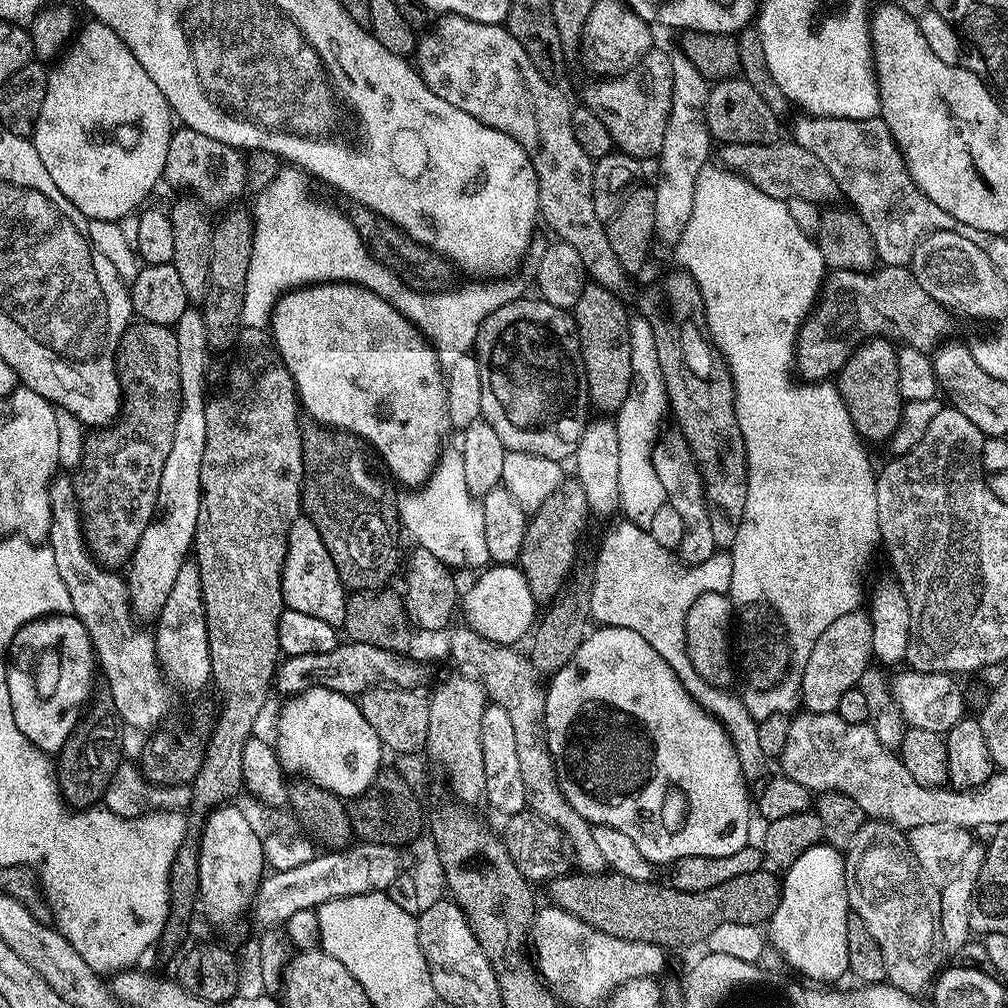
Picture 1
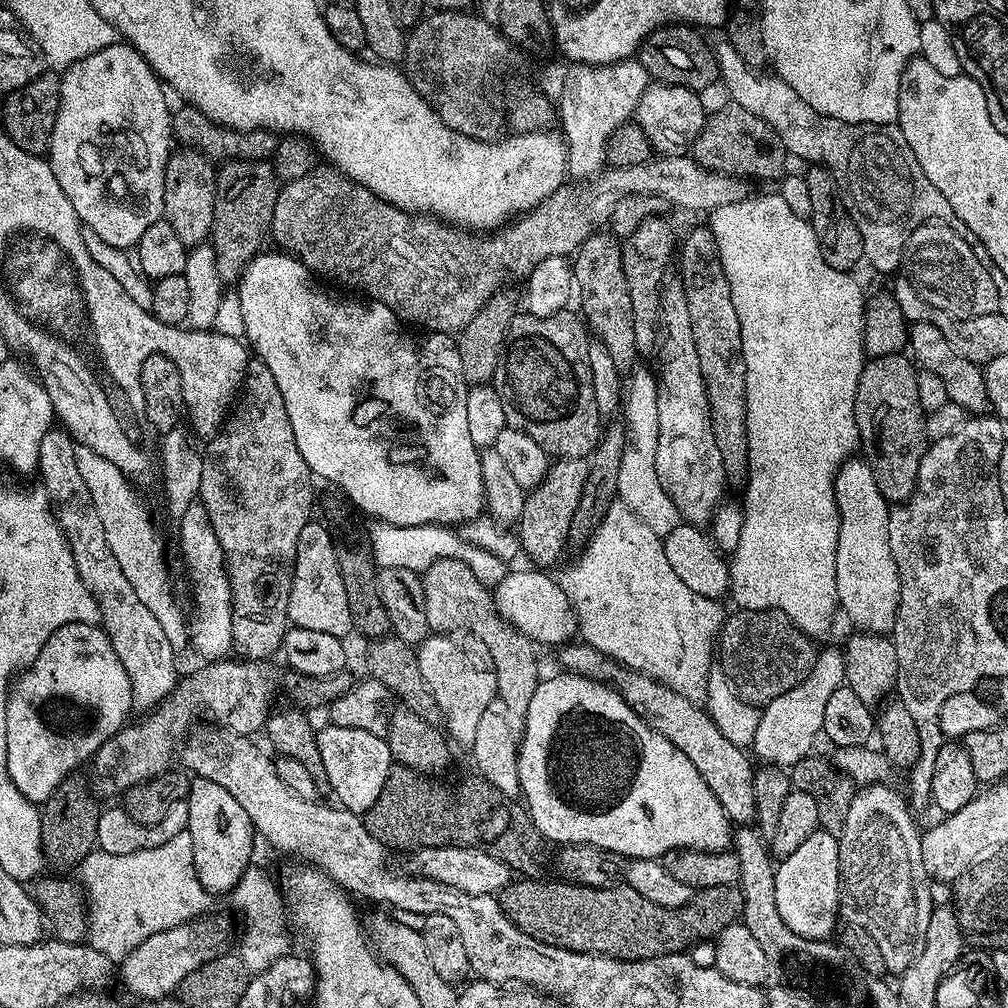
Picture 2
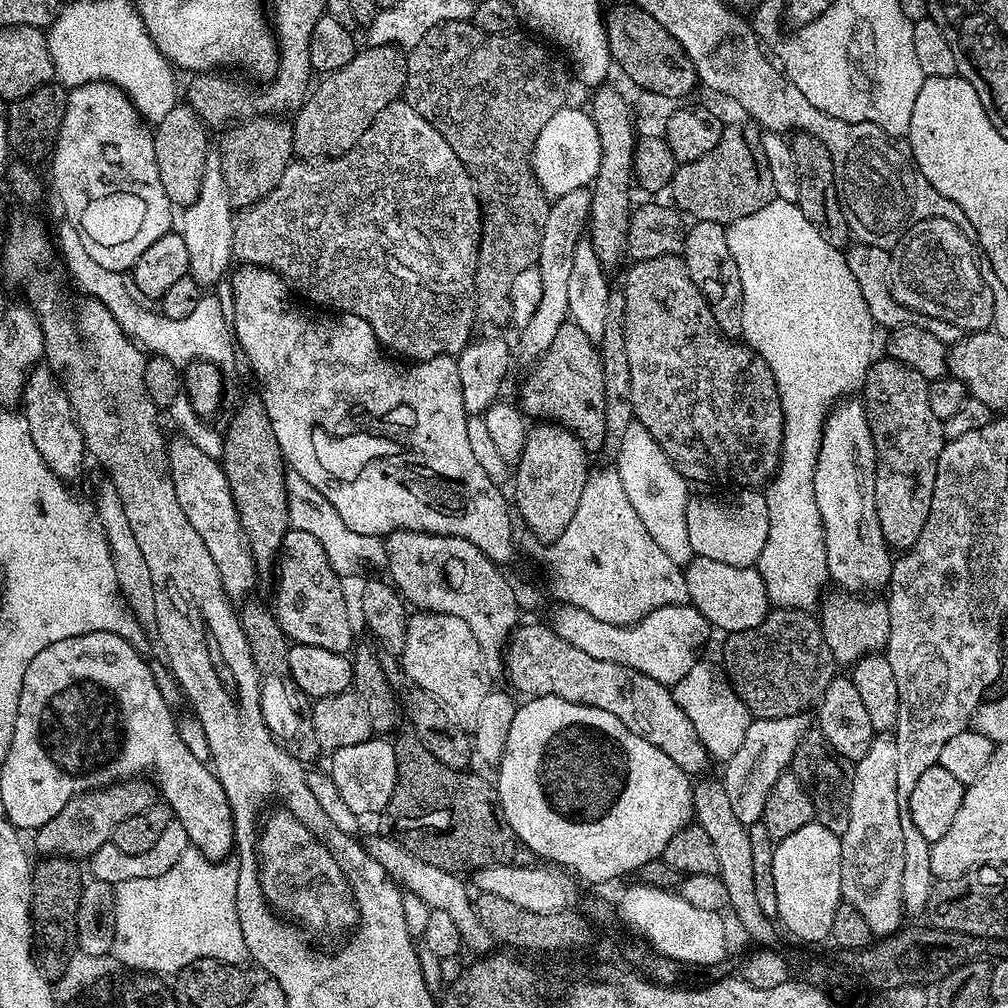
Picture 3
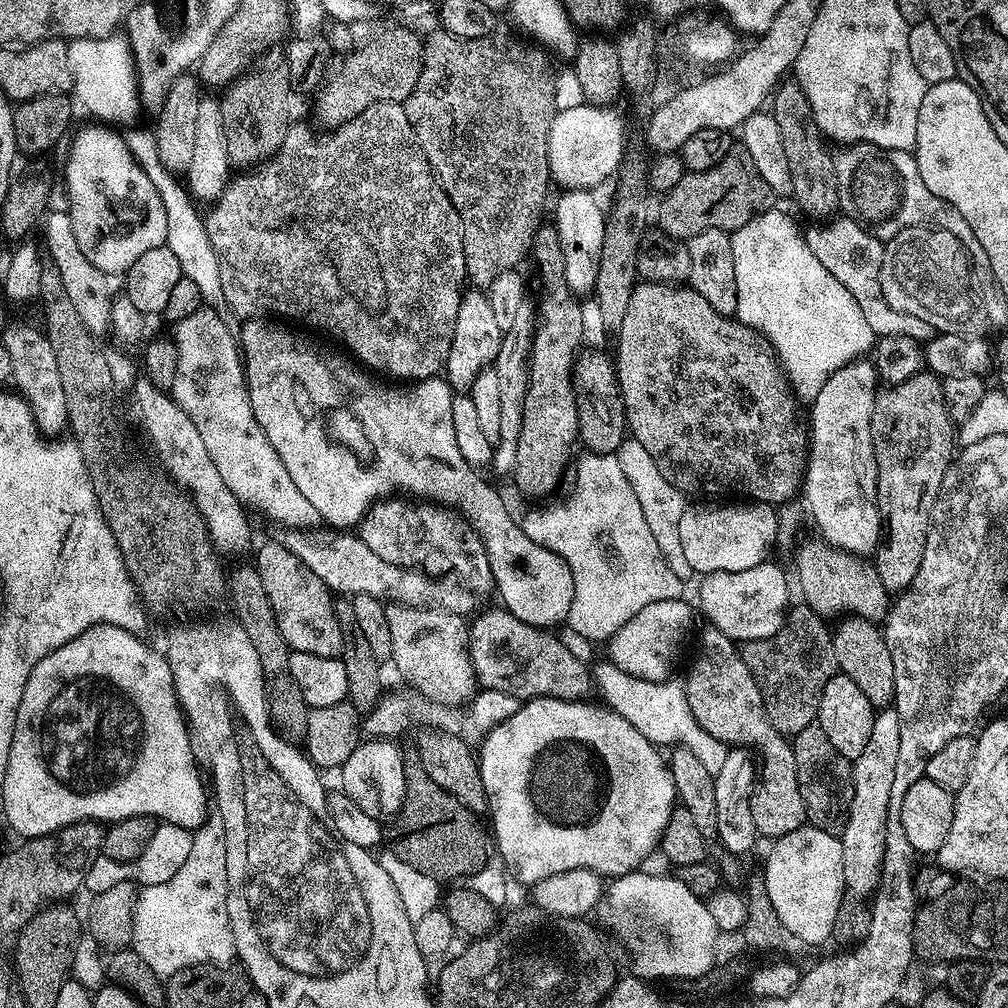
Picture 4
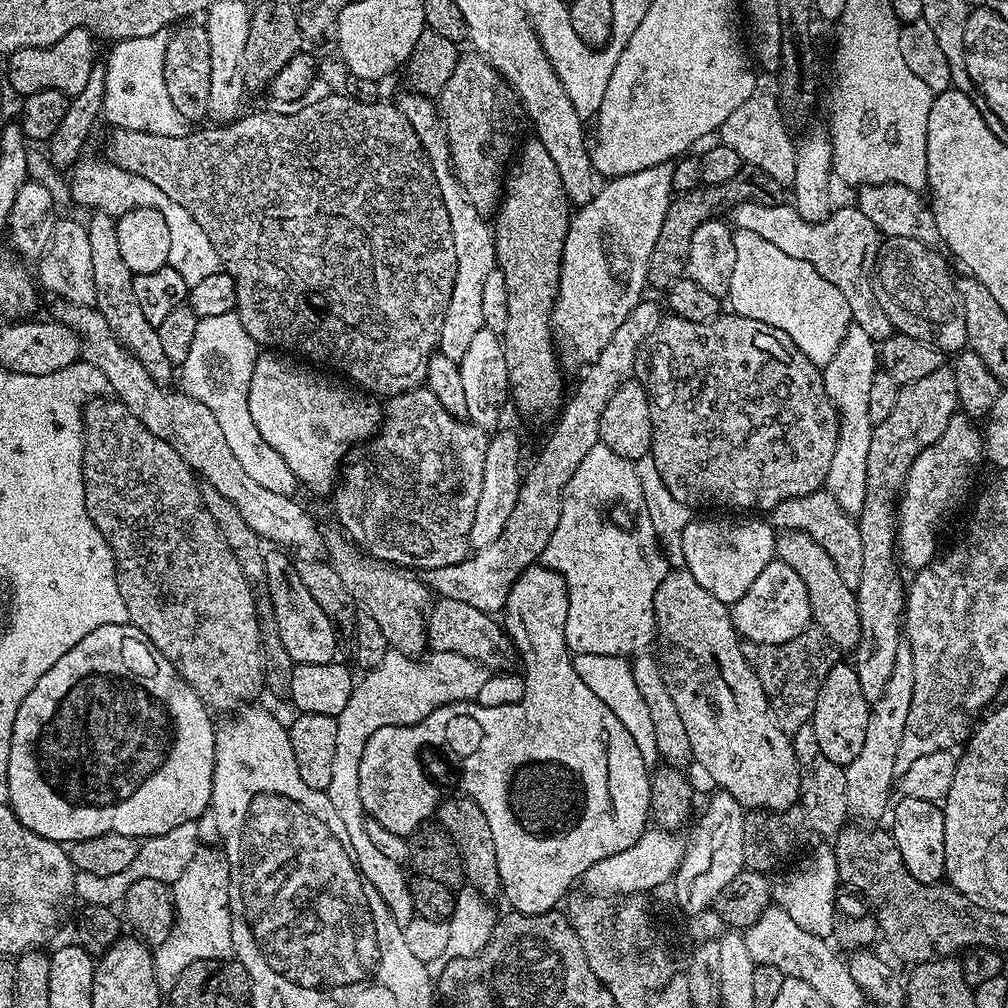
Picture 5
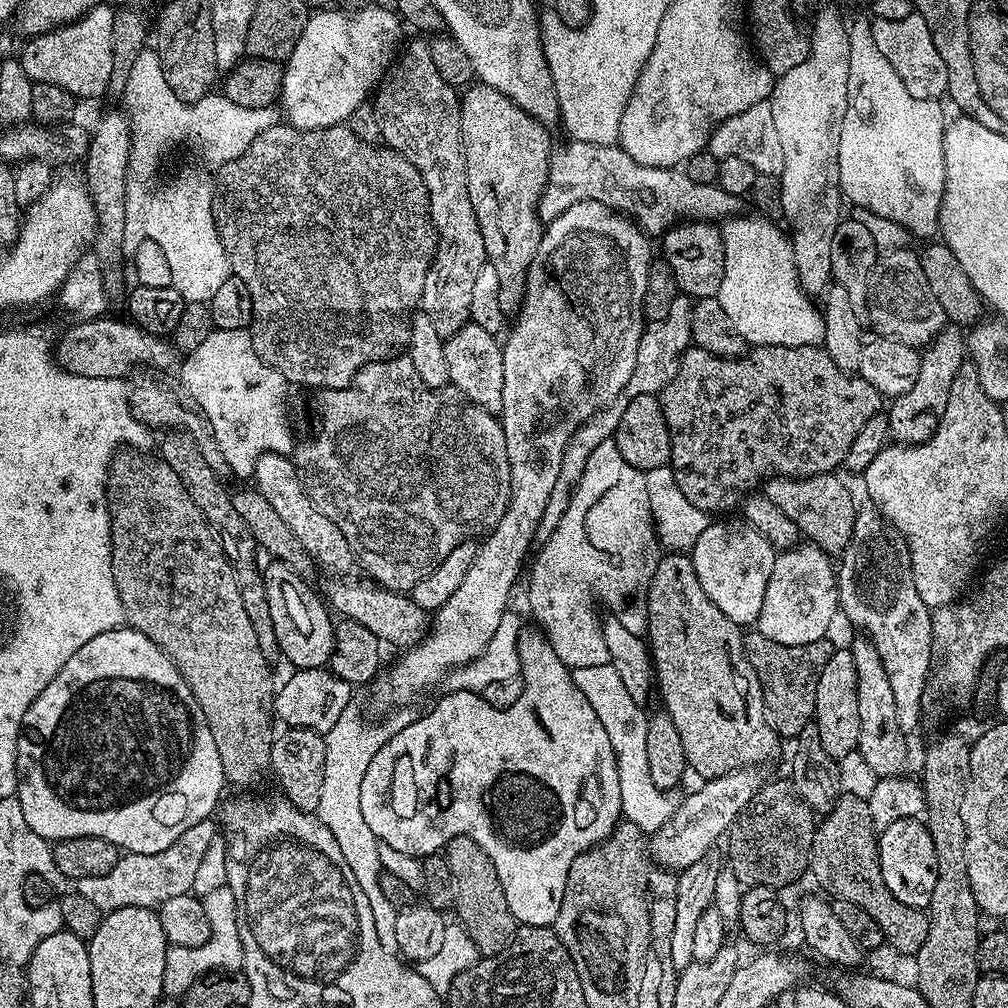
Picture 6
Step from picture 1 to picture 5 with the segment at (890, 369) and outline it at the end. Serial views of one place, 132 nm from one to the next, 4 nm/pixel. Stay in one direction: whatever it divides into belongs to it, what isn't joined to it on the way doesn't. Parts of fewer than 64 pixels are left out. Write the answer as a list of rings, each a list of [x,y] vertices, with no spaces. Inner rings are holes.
[[[943,366],[932,374],[927,374],[918,381],[903,385],[894,402],[894,410],[886,414],[873,427],[870,438],[869,454],[866,457],[866,494],[865,504],[862,506],[858,523],[862,534],[862,578],[854,589],[856,605],[858,606],[858,622],[860,623],[860,642],[854,649],[854,667],[858,674],[858,683],[862,685],[862,694],[866,694],[869,705],[882,698],[882,690],[886,690],[886,682],[890,682],[890,674],[894,674],[894,662],[902,651],[902,617],[906,607],[905,581],[896,580],[898,569],[898,545],[896,543],[896,513],[898,511],[898,497],[904,487],[904,479],[908,476],[910,466],[914,466],[914,458],[926,450],[938,438],[942,438],[942,430],[950,422],[952,416],[957,415],[958,386],[954,383],[951,367]]]

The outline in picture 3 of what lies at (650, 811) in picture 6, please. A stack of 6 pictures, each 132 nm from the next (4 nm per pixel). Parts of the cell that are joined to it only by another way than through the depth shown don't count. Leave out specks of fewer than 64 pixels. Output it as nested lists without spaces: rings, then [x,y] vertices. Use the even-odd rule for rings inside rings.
[[[704,658],[697,659],[696,664],[690,666],[690,674],[686,674],[686,678],[682,678],[672,688],[672,696],[686,714],[686,718],[690,718],[709,757],[713,761],[726,762],[734,758],[734,754],[738,754],[738,746],[742,746],[746,730],[754,717],[740,699],[740,695],[730,687],[729,681],[717,672],[704,661]]]

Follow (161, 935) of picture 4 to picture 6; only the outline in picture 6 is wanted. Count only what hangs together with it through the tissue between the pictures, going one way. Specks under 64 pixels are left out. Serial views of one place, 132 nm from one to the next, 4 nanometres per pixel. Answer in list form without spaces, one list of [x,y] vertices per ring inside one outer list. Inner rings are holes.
[[[221,890],[203,897],[203,906],[208,911],[211,924],[211,938],[202,947],[169,947],[166,967],[163,970],[163,993],[170,998],[180,998],[200,977],[213,970],[236,972],[243,967],[241,936],[237,930],[236,903],[231,892]]]

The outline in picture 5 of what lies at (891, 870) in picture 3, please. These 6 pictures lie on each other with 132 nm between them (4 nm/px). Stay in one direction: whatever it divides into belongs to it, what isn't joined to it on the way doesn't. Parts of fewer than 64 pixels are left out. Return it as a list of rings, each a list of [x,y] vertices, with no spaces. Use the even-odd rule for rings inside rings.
[[[902,650],[898,654],[898,658],[894,662],[894,674],[890,674],[890,682],[886,682],[886,690],[882,690],[882,698],[878,698],[878,702],[874,705],[871,705],[872,709],[872,717],[868,719],[868,725],[866,726],[866,743],[863,744],[862,750],[858,753],[858,758],[854,758],[854,762],[850,762],[846,766],[846,790],[848,791],[848,810],[849,813],[853,817],[856,816],[858,819],[857,821],[860,822],[876,822],[880,815],[887,813],[890,808],[890,800],[888,804],[888,791],[893,791],[894,788],[894,781],[897,779],[896,771],[894,770],[894,758],[898,758],[898,745],[902,743],[902,734],[906,730],[906,714],[910,714],[910,698],[914,696],[914,662],[912,661],[912,656],[910,655],[907,650]]]

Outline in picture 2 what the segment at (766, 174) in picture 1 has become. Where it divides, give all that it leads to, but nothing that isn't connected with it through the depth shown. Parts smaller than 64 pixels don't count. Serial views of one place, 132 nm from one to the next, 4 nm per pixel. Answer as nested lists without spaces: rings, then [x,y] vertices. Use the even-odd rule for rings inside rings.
[[[657,155],[640,165],[605,167],[599,176],[583,185],[584,193],[577,204],[568,186],[561,186],[541,204],[517,215],[511,222],[487,234],[477,234],[438,220],[431,214],[404,212],[381,196],[375,196],[366,186],[356,184],[339,168],[323,167],[316,166],[304,177],[285,183],[280,188],[272,215],[271,239],[276,239],[283,251],[301,260],[309,272],[320,278],[329,276],[350,288],[358,288],[365,292],[365,297],[388,306],[405,325],[417,324],[420,330],[449,334],[459,334],[470,322],[470,318],[478,314],[481,306],[507,285],[504,283],[508,279],[523,281],[532,273],[534,266],[538,266],[538,262],[559,256],[568,258],[575,254],[582,242],[586,242],[586,238],[605,227],[614,206],[628,196],[669,200],[676,208],[708,214],[749,195],[749,185],[741,177],[711,172],[709,168],[702,168],[691,155]]]

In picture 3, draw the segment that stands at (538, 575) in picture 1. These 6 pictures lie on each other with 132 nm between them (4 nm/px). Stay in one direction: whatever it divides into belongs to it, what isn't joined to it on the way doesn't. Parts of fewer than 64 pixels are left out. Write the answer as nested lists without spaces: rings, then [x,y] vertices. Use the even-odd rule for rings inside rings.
[[[536,422],[529,427],[526,446],[520,459],[514,465],[514,480],[516,476],[516,500],[514,496],[514,508],[522,519],[528,523],[528,528],[533,537],[541,542],[551,542],[570,526],[570,518],[578,510],[578,502],[582,498],[582,490],[586,486],[590,475],[588,468],[589,453],[584,443],[568,428],[555,422]]]

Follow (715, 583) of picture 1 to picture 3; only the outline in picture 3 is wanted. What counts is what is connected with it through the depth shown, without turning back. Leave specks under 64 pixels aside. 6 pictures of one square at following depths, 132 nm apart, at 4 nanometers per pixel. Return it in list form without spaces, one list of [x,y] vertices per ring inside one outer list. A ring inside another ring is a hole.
[[[615,467],[595,469],[589,475],[578,510],[558,539],[544,543],[528,538],[524,548],[548,571],[548,580],[561,601],[594,614],[602,622],[627,626],[655,608],[689,603],[681,565],[670,562],[650,538],[622,490],[622,478]]]

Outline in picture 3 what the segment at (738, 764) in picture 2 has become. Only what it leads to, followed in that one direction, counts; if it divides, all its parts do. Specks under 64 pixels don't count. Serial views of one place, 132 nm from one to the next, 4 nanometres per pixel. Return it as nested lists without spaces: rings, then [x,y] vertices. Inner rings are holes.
[[[521,623],[512,633],[503,653],[502,665],[508,680],[521,692],[521,697],[557,696],[571,704],[585,704],[606,710],[618,722],[631,726],[646,742],[658,746],[666,758],[674,758],[680,769],[696,778],[710,765],[708,751],[698,738],[690,718],[676,704],[672,688],[654,678],[618,662],[604,662],[570,646],[547,623]]]

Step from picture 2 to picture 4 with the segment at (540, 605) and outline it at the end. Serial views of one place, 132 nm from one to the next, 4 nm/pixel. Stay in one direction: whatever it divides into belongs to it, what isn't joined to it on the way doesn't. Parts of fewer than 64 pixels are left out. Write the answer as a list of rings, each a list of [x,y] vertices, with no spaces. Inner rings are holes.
[[[687,599],[663,600],[654,602],[638,612],[626,624],[607,641],[606,648],[610,655],[611,663],[618,666],[618,670],[626,670],[634,678],[642,678],[650,682],[663,682],[673,675],[672,663],[676,660],[676,655],[680,652],[680,643],[688,636],[688,631],[692,628],[692,608],[686,602]]]

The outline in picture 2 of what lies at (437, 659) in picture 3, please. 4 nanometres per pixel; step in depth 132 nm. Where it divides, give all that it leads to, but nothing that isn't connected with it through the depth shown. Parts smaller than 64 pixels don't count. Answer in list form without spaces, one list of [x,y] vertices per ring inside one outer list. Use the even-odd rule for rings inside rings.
[[[432,634],[423,640],[416,648],[418,670],[422,670],[422,678],[426,678],[447,735],[453,741],[470,746],[478,731],[478,718],[482,718],[486,706],[497,699],[496,677],[487,667],[479,668],[452,640],[455,639],[448,634]]]

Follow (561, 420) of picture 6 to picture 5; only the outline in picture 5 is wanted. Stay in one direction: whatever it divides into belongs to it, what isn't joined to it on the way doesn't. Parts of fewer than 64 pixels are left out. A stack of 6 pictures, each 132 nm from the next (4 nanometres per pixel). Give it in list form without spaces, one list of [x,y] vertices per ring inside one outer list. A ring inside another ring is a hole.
[[[672,164],[650,166],[634,174],[618,176],[607,181],[608,184],[597,191],[590,203],[583,205],[580,212],[568,222],[568,233],[560,259],[560,281],[556,291],[556,302],[552,306],[552,327],[559,343],[572,348],[572,352],[583,362],[591,362],[602,354],[606,342],[614,338],[618,326],[626,322],[626,314],[638,306],[645,295],[648,284],[648,263],[650,254],[654,254],[666,210],[671,206]]]

